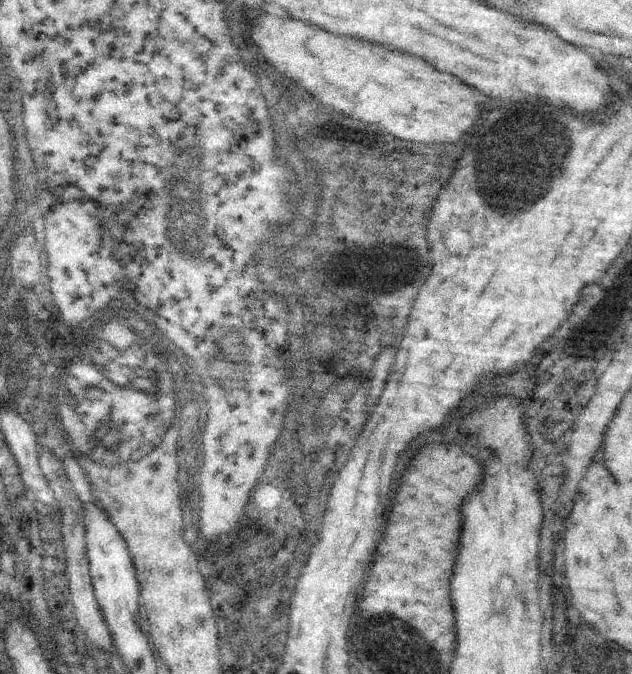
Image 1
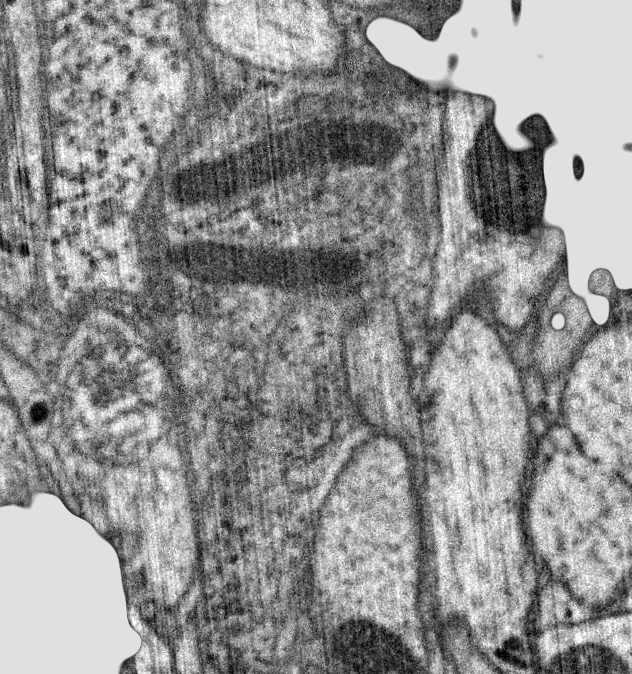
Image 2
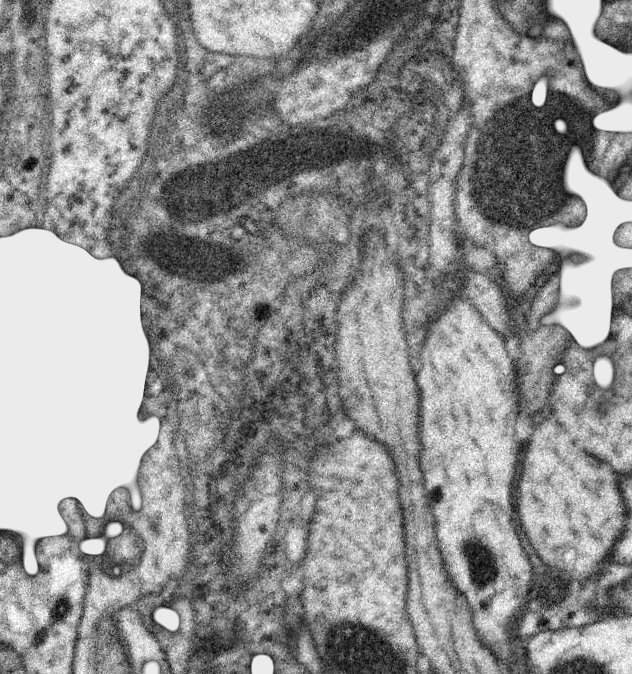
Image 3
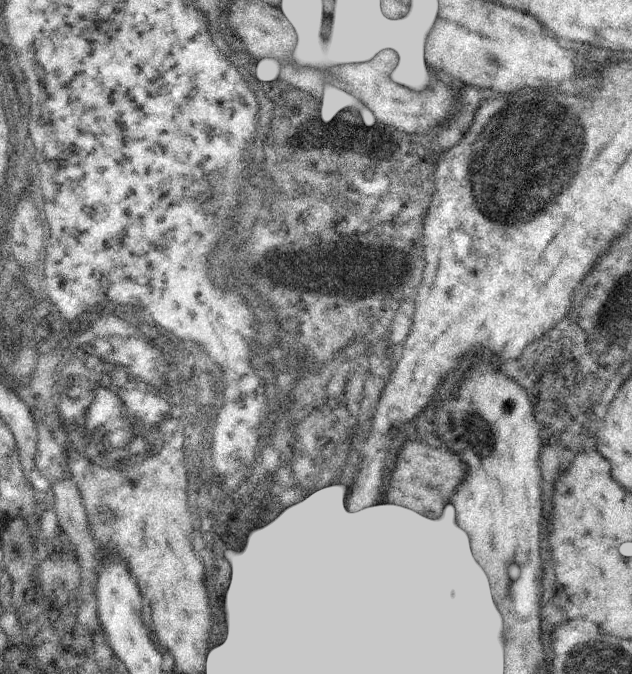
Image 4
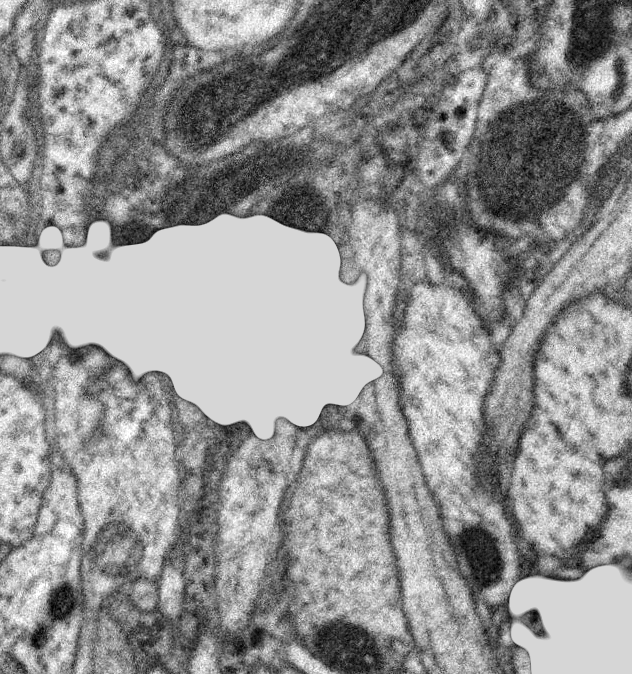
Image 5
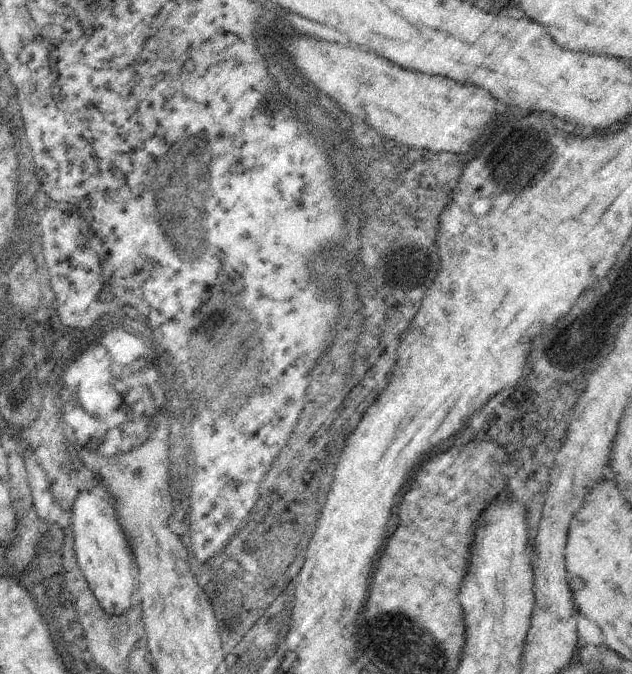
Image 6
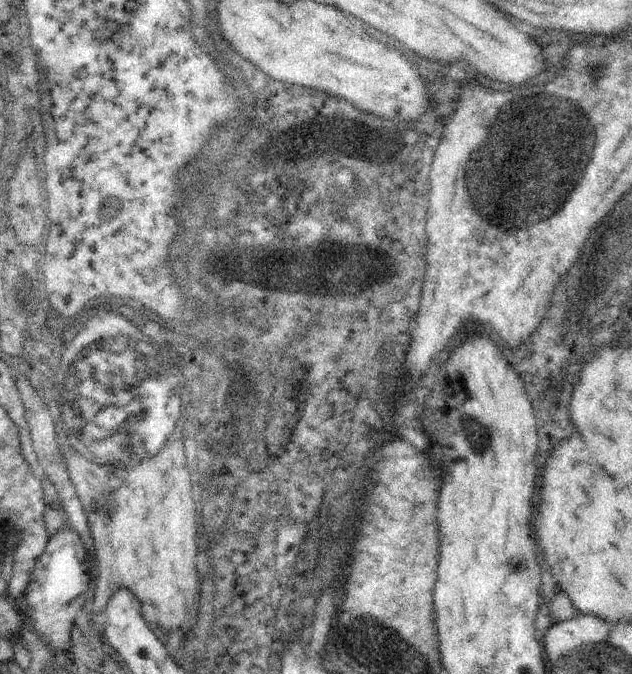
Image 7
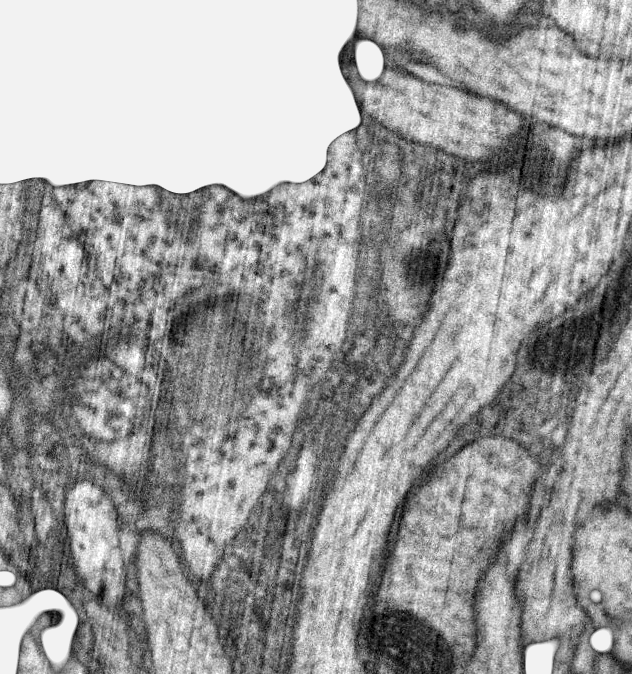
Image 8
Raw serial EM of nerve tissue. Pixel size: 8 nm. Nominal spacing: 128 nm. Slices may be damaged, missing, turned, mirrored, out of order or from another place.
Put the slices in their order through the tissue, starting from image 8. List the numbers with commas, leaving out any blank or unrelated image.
8, 6, 1, 4, 7, 2, 3, 5

